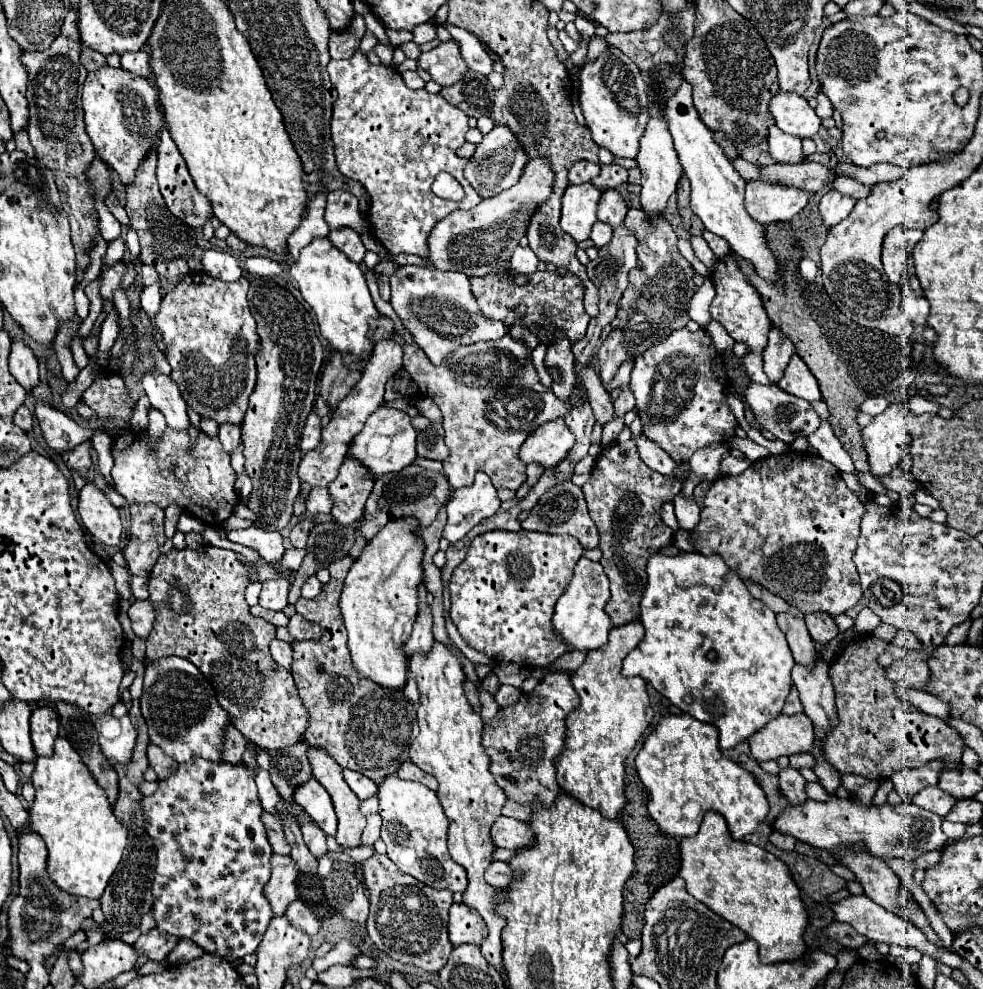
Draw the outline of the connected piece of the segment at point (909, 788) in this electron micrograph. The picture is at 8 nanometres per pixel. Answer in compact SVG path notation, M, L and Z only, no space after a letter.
M930 762L930 766L924 766L922 770L904 770L892 776L894 788L898 790L904 804L912 804L914 796L926 788L938 784L938 770L942 768L942 762Z

